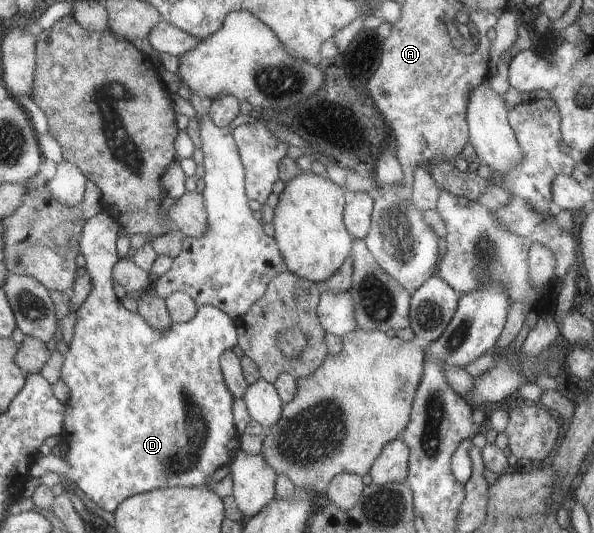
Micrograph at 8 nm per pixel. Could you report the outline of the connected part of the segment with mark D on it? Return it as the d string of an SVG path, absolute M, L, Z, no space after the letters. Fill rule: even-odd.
M102 211L93 217L87 217L86 226L82 231L81 240L81 254L85 258L87 265L85 270L91 278L93 289L89 292L89 296L77 312L77 323L73 332L71 342L67 344L68 350L64 356L63 366L61 367L61 381L63 381L69 388L70 397L67 400L67 407L65 412L65 428L63 428L62 440L67 446L65 454L61 457L59 454L48 455L39 460L31 468L31 477L43 476L47 472L54 471L63 476L67 485L78 486L81 492L87 495L89 500L92 500L98 507L107 512L115 512L118 507L131 499L131 496L137 494L147 493L161 488L174 487L205 487L207 482L211 480L213 472L219 470L221 466L229 465L232 462L233 454L239 448L239 438L237 438L237 430L233 426L233 414L231 414L231 406L233 406L233 396L223 380L223 374L220 368L221 354L227 350L233 349L238 345L238 328L236 320L227 316L221 309L215 308L212 305L199 305L197 313L189 322L171 322L171 326L167 330L158 330L150 326L150 322L141 317L137 312L127 310L121 300L117 298L114 292L114 267L120 260L116 242L119 238L118 223L106 211Z

